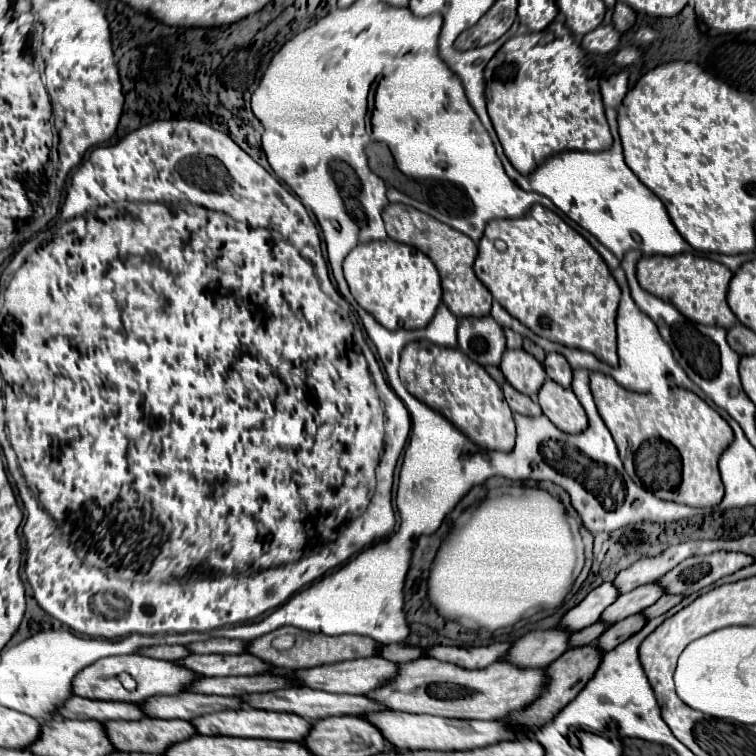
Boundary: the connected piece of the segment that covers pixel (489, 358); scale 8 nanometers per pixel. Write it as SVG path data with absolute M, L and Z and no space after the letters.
M490 316L462 318L458 322L458 348L480 366L498 366L506 350L506 338Z

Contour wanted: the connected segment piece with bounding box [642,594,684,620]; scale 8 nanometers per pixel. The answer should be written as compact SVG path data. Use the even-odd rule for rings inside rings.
M664 594L664 596L662 596L662 598L658 598L650 608L642 610L642 616L646 616L646 620L656 618L656 616L660 616L660 614L668 612L672 606L676 606L682 598L684 598L684 596L670 596L670 594Z

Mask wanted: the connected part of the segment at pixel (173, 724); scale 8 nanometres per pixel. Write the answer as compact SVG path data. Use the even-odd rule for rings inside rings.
M108 720L102 722L114 750L120 752L152 752L162 754L168 746L196 734L186 720Z

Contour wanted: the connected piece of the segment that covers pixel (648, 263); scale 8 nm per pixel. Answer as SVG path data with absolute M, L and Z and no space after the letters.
M694 254L642 256L636 264L636 278L646 292L674 304L692 322L712 324L722 328L730 328L736 324L736 316L726 304L726 292L732 272L724 264Z

